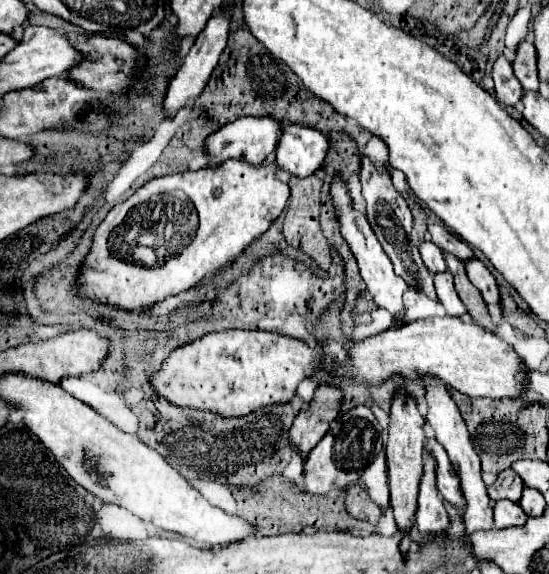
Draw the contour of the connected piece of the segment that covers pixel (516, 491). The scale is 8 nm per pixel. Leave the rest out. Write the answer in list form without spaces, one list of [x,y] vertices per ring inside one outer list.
[[[503,470],[497,476],[495,484],[487,488],[489,498],[495,500],[495,502],[503,500],[503,498],[517,502],[521,498],[521,490],[523,490],[523,480],[515,472],[511,472],[511,470]]]

